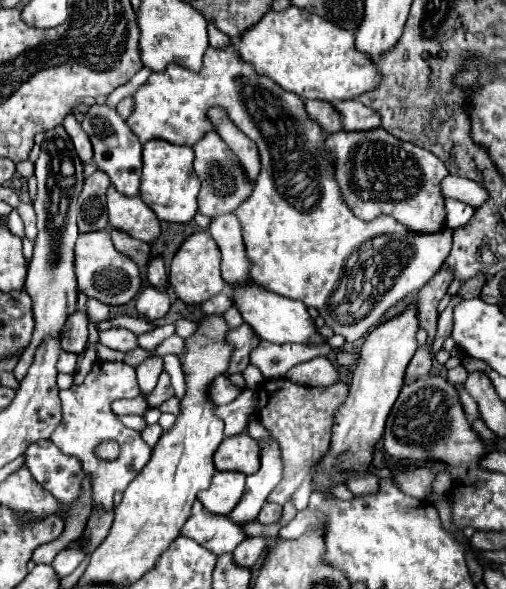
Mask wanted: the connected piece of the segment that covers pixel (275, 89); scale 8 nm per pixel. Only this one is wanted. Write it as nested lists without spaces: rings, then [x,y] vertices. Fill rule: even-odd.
[[[229,45],[227,49],[213,49],[209,47],[207,53],[205,53],[205,61],[203,61],[203,71],[199,73],[193,73],[189,69],[183,69],[179,65],[169,65],[163,73],[153,73],[135,93],[135,111],[131,113],[131,117],[127,119],[129,127],[133,129],[133,133],[139,137],[141,143],[147,143],[151,139],[163,139],[163,141],[169,141],[169,143],[175,143],[175,145],[187,145],[187,147],[193,147],[205,133],[209,131],[215,131],[215,125],[209,121],[207,117],[207,109],[209,107],[221,107],[227,111],[227,117],[231,123],[235,123],[235,127],[239,131],[243,131],[251,141],[255,141],[257,149],[259,149],[259,155],[261,155],[261,175],[259,179],[255,181],[255,187],[253,187],[253,193],[251,197],[247,197],[247,201],[243,201],[237,209],[235,209],[235,215],[239,217],[241,221],[241,227],[243,227],[243,241],[245,241],[245,253],[247,257],[251,259],[251,279],[263,287],[267,287],[269,291],[275,291],[283,297],[289,297],[289,299],[297,299],[301,303],[305,303],[307,307],[315,307],[319,311],[319,315],[325,319],[325,325],[329,325],[333,329],[333,333],[337,335],[343,335],[347,343],[353,343],[361,337],[365,337],[367,333],[371,333],[371,329],[375,329],[381,321],[381,317],[387,313],[387,309],[391,309],[395,303],[399,303],[403,297],[411,295],[411,293],[417,293],[441,267],[443,267],[443,261],[447,259],[447,253],[451,251],[451,229],[443,229],[439,233],[431,233],[431,235],[417,235],[417,233],[409,233],[403,225],[399,225],[399,221],[395,221],[393,217],[389,215],[381,215],[373,221],[361,221],[357,219],[351,209],[343,203],[343,197],[339,193],[339,187],[337,187],[337,181],[333,177],[333,159],[329,157],[329,153],[325,151],[323,143],[325,143],[325,135],[323,135],[323,129],[313,121],[309,119],[309,115],[305,113],[305,107],[303,107],[303,99],[297,97],[295,93],[291,91],[285,91],[281,89],[279,85],[275,85],[271,79],[267,77],[259,77],[255,73],[255,69],[247,63],[243,63],[239,57],[237,57],[237,51],[233,45]]]

